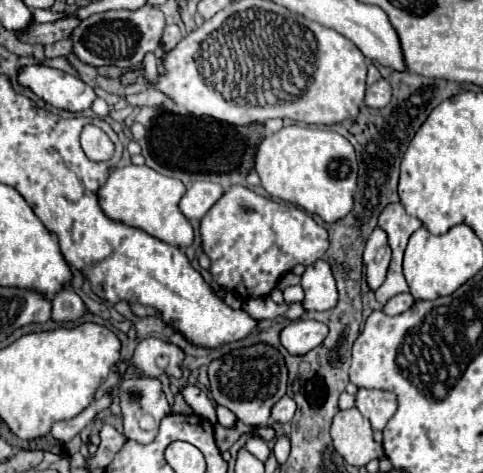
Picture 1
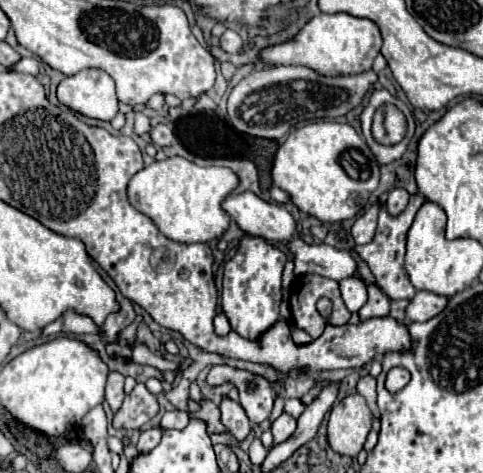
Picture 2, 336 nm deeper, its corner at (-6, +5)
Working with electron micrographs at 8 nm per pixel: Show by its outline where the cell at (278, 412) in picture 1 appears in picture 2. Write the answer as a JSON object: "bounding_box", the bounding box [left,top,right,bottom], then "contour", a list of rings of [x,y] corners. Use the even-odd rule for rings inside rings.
{"bounding_box":[272,414,296,444],"contour":[[[282,414],[278,420],[272,422],[272,436],[274,436],[274,444],[280,444],[284,440],[288,440],[292,436],[292,432],[296,430],[296,420],[290,414]]]}

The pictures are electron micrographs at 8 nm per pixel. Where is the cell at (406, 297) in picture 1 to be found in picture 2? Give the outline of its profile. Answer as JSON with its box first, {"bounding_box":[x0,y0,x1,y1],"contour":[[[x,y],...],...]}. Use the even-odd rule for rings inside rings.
{"bounding_box":[406,292,446,322],"contour":[[[416,292],[416,296],[410,300],[410,306],[406,308],[406,314],[412,322],[426,322],[438,316],[446,308],[446,302],[446,296],[438,296],[434,292]]]}

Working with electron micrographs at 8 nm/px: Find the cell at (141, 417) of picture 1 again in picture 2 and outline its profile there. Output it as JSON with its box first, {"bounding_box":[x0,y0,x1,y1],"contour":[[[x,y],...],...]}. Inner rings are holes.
{"bounding_box":[136,428,162,454],"contour":[[[150,428],[150,430],[144,430],[144,432],[140,434],[138,444],[136,444],[138,452],[140,452],[140,454],[148,454],[150,450],[154,450],[154,446],[158,446],[158,442],[160,442],[160,436],[162,436],[160,428]]]}

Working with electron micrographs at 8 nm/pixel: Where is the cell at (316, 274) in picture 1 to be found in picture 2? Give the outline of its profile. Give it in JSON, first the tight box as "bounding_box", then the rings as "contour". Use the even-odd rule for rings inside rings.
{"bounding_box":[340,278,368,312],"contour":[[[346,278],[346,280],[342,280],[340,282],[340,292],[342,292],[344,304],[348,306],[350,312],[358,312],[368,300],[366,284],[360,278]]]}

